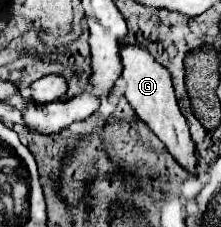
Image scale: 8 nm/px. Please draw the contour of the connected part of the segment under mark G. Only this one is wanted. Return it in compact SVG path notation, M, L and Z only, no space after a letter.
M128 41L122 43L122 79L126 81L126 99L136 111L136 115L158 135L162 143L166 143L168 151L174 155L174 159L190 173L196 175L196 159L194 159L194 143L190 141L188 133L188 123L184 115L180 113L178 101L174 97L174 87L170 81L170 73L166 67L162 67L154 55L142 47L142 45L132 45Z

